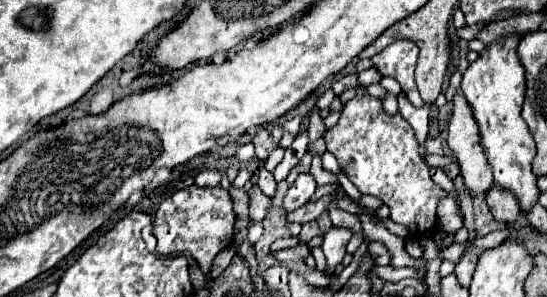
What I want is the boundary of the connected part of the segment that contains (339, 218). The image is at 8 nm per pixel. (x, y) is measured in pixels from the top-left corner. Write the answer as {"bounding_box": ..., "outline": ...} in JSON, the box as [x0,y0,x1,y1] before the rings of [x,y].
{"bounding_box":[328,200,362,234],"outline":[[[332,200],[332,202],[330,202],[330,206],[328,206],[328,214],[330,214],[332,224],[348,226],[348,228],[352,228],[352,230],[354,230],[354,234],[362,234],[360,220],[358,220],[356,216],[352,216],[352,214],[348,214],[348,212],[344,212],[344,210],[340,210],[340,208],[336,206],[336,200]]]}

